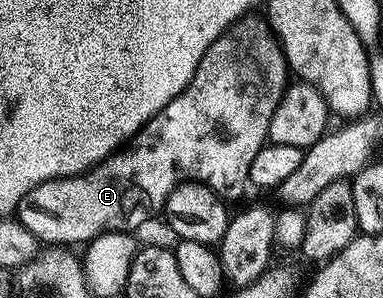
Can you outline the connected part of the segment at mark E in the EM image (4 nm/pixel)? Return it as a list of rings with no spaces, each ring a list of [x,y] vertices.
[[[243,17],[222,32],[211,48],[207,48],[203,60],[199,60],[199,68],[195,68],[195,76],[191,76],[187,88],[111,157],[85,171],[83,176],[52,178],[31,188],[17,206],[16,221],[23,223],[27,232],[37,237],[38,243],[73,248],[76,242],[87,244],[101,234],[137,232],[144,222],[164,211],[169,194],[186,180],[204,182],[226,200],[239,197],[241,190],[237,185],[248,179],[251,160],[255,160],[255,155],[269,142],[271,116],[275,116],[275,108],[291,82],[285,53],[268,21],[264,17],[253,17]]]

